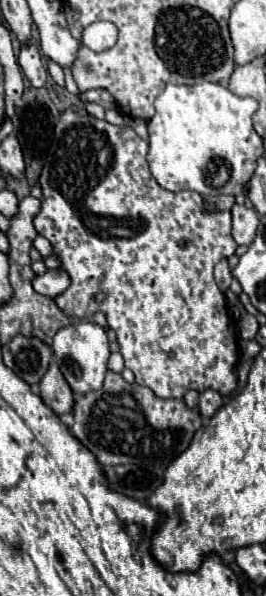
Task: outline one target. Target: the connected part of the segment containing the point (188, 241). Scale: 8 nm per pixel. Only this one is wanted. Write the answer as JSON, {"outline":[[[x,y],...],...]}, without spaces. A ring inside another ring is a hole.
{"outline":[[[66,108],[60,114],[60,122],[56,124],[56,140],[52,140],[46,160],[44,160],[44,168],[40,174],[40,186],[42,186],[42,206],[40,212],[34,218],[34,226],[36,232],[42,234],[50,246],[52,246],[52,254],[60,260],[60,268],[70,276],[70,286],[64,294],[56,296],[56,304],[58,308],[68,316],[68,318],[90,318],[96,310],[102,310],[106,314],[108,326],[116,332],[116,340],[120,344],[120,354],[124,356],[124,364],[126,368],[130,368],[136,376],[136,384],[140,386],[148,386],[156,396],[160,398],[184,398],[186,392],[196,390],[196,392],[204,392],[204,390],[216,390],[224,396],[224,400],[228,400],[232,396],[232,392],[238,388],[238,376],[236,376],[236,364],[238,364],[238,330],[236,330],[236,320],[226,304],[224,294],[220,292],[220,288],[214,282],[214,266],[216,262],[220,262],[222,258],[228,258],[236,252],[238,244],[232,240],[230,236],[230,212],[206,212],[204,210],[204,200],[198,192],[168,192],[164,188],[160,188],[160,184],[156,184],[156,180],[152,180],[152,174],[148,170],[148,162],[146,162],[146,152],[148,152],[148,142],[142,140],[132,126],[114,126],[106,120],[94,118],[92,114],[88,114],[86,110],[76,110],[76,108]],[[96,292],[106,292],[106,300],[98,302],[96,300]]]}

